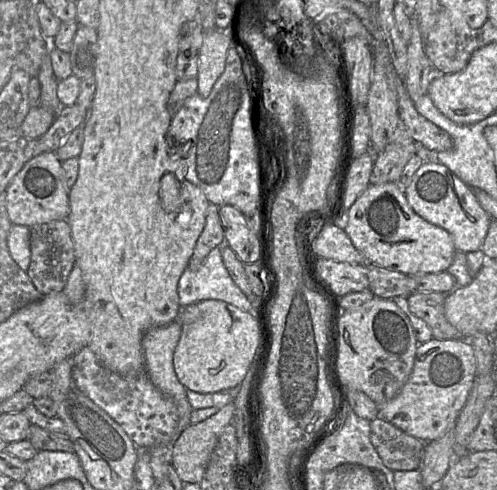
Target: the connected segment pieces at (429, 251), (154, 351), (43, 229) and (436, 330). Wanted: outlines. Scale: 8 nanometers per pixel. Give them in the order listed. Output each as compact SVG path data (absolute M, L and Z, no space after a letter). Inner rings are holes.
M399 182L369 185L337 226L345 230L367 264L409 276L447 271L456 252L445 229L424 220L412 209Z
M177 321L147 330L142 338L142 350L145 358L145 372L151 382L164 395L170 398L176 405L178 411L178 426L174 434L174 440L190 425L197 424L210 416L216 414L220 409L215 406L193 410L187 398L187 389L180 383L173 366L173 355L181 336L182 326Z
M55 220L30 228L31 259L27 275L42 294L63 291L75 264L74 243L66 220Z
M417 292L407 297L410 311L426 322L437 340L459 340L464 336L445 317L445 293Z

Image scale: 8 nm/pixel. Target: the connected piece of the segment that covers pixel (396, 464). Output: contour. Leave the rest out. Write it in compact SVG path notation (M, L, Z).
M377 417L370 422L370 441L391 471L420 470L425 443Z

